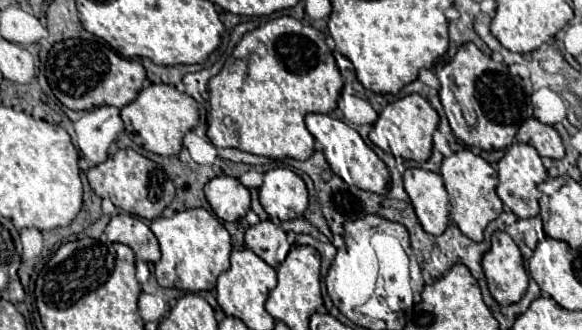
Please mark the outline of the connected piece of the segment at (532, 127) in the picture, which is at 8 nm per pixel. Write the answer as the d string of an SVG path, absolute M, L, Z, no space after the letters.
M527 119L519 127L516 139L519 143L527 143L527 145L535 147L541 157L563 159L563 155L565 155L563 141L561 141L559 133L555 131L555 127L545 125L541 121L537 121L537 119Z

